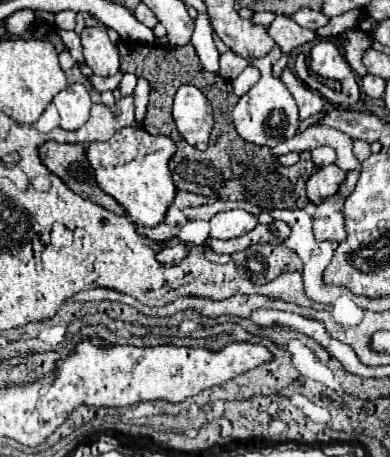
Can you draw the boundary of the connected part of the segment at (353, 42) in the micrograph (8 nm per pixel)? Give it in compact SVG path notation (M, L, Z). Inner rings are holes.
M346 29L342 31L338 37L336 37L344 49L344 57L346 61L352 65L352 69L358 73L358 75L366 75L366 67L362 65L362 55L366 49L372 47L372 41L360 33L360 31L352 31L352 29Z

